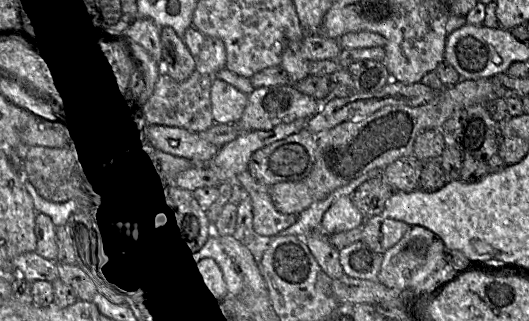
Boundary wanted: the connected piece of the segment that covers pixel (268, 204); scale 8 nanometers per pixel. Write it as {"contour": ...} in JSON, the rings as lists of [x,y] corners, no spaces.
{"contour":[[[248,170],[237,174],[235,181],[241,184],[251,199],[253,230],[257,235],[275,237],[296,222],[297,214],[278,211],[271,198],[269,186],[259,182]]]}

